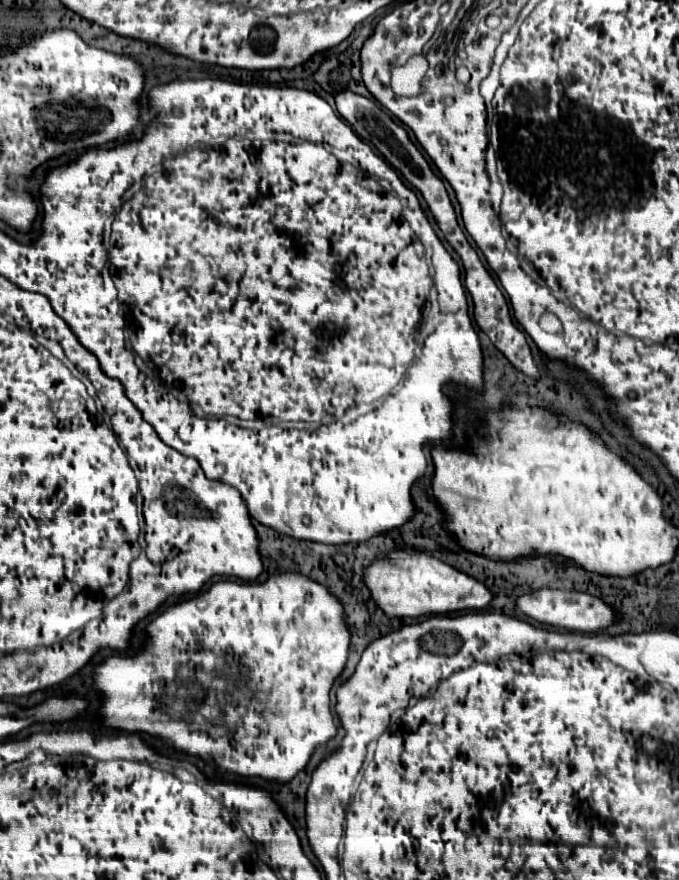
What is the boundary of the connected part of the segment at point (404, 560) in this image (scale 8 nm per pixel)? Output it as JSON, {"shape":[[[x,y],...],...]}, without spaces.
{"shape":[[[394,553],[388,555],[386,559],[376,559],[366,571],[364,571],[364,581],[372,591],[374,601],[378,603],[378,607],[384,609],[384,613],[388,617],[420,617],[420,615],[446,615],[450,611],[462,611],[462,609],[470,609],[470,611],[482,611],[492,603],[492,591],[480,583],[478,579],[442,563],[440,559],[434,557],[426,557],[426,555],[404,555],[404,553]]]}

